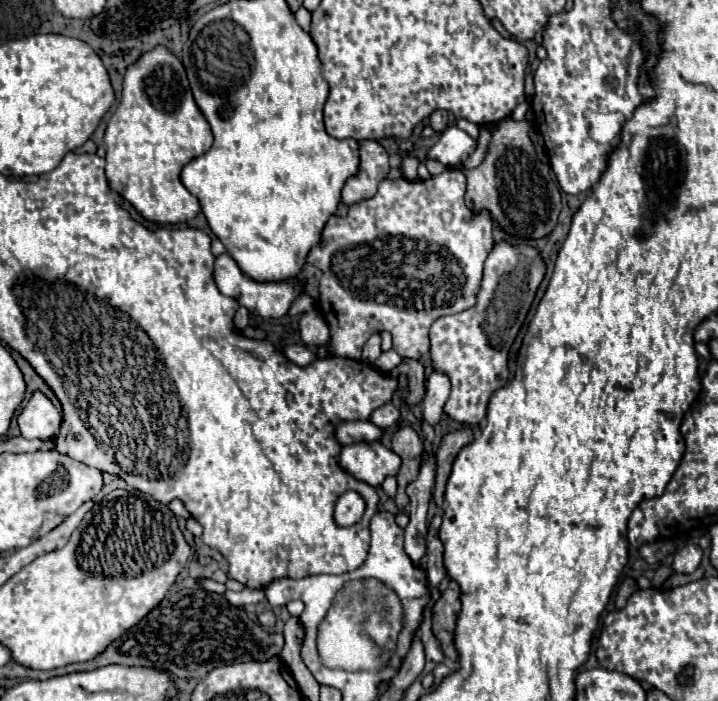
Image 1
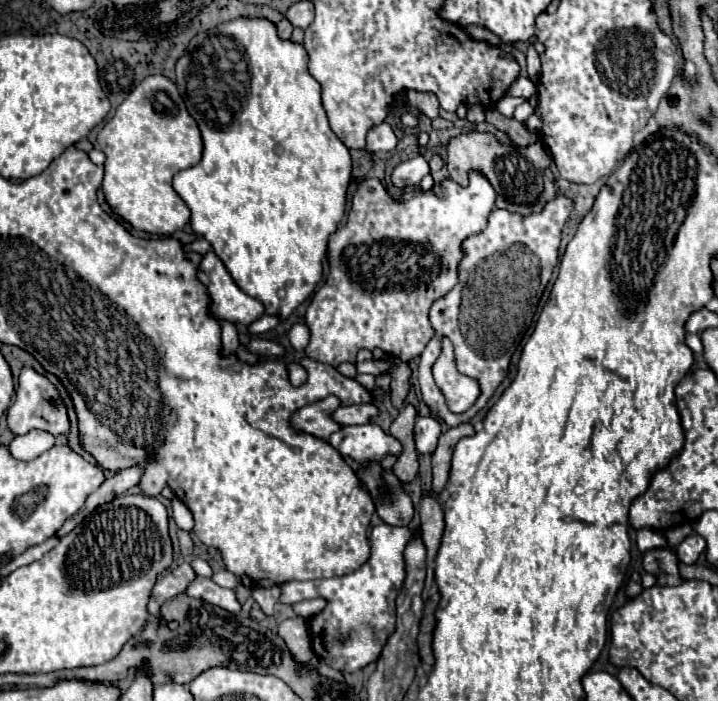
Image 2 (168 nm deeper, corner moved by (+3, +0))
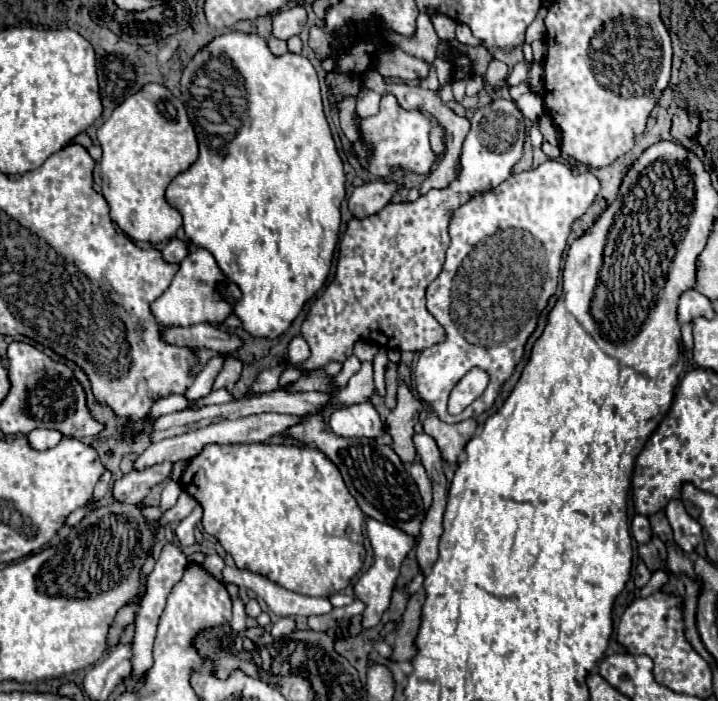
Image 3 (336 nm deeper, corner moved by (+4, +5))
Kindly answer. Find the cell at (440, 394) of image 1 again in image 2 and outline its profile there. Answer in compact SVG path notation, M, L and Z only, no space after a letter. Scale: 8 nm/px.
M419 417L413 429L415 435L415 447L419 455L431 455L437 447L437 439L441 435L439 421L435 417Z

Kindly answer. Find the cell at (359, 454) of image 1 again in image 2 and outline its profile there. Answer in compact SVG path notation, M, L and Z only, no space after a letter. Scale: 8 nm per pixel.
M343 425L329 437L329 443L341 453L359 463L381 461L385 455L401 453L401 443L387 435L379 425Z

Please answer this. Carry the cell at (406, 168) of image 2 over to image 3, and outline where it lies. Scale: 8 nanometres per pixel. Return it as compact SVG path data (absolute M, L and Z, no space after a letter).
M392 180L366 182L352 192L352 198L348 200L348 208L350 208L352 216L356 216L356 218L372 216L372 214L380 212L388 202L392 202L392 198L396 196L398 190L400 190L400 186Z

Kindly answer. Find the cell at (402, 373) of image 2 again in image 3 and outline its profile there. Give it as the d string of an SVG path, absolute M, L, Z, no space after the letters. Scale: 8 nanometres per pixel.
M390 362L386 368L386 406L392 410L396 406L396 388L398 388L398 364Z

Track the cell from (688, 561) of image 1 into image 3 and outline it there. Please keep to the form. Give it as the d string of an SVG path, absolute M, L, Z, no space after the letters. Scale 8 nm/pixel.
M672 500L666 506L666 516L668 516L670 526L674 530L676 544L684 552L694 552L694 548L700 542L700 534L702 534L700 524L688 516L688 512L684 510L684 504L680 500Z

